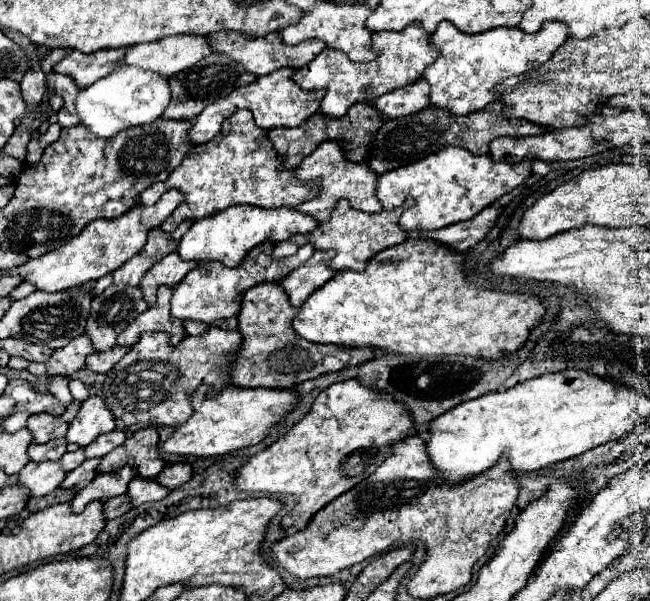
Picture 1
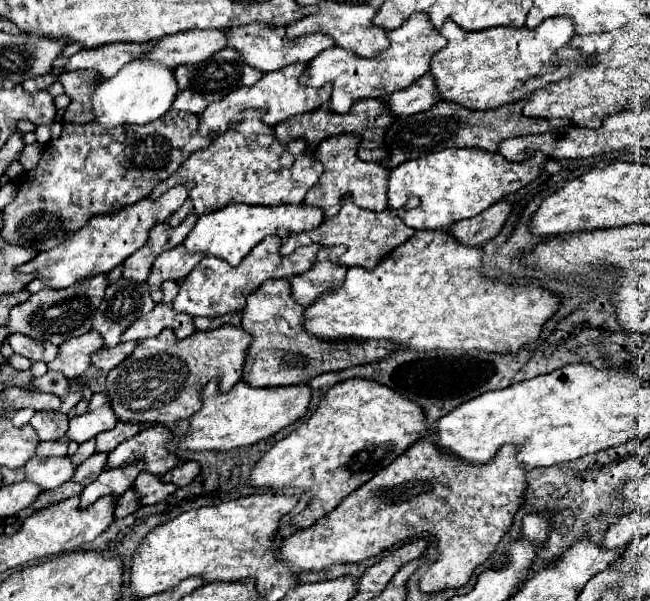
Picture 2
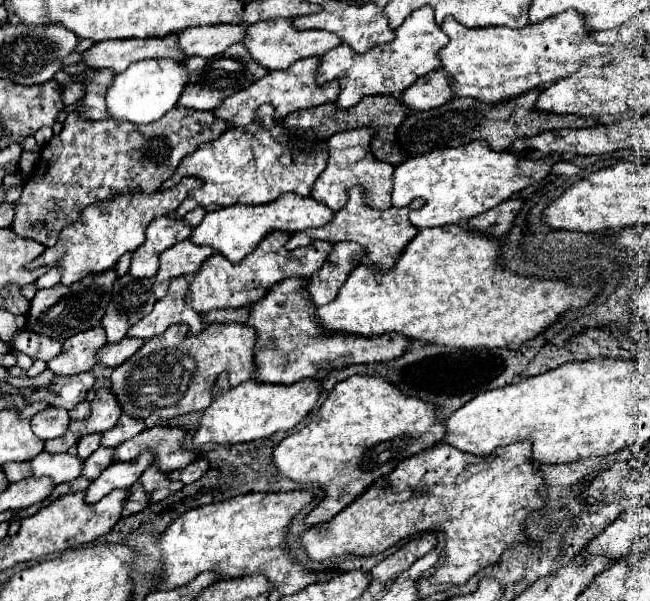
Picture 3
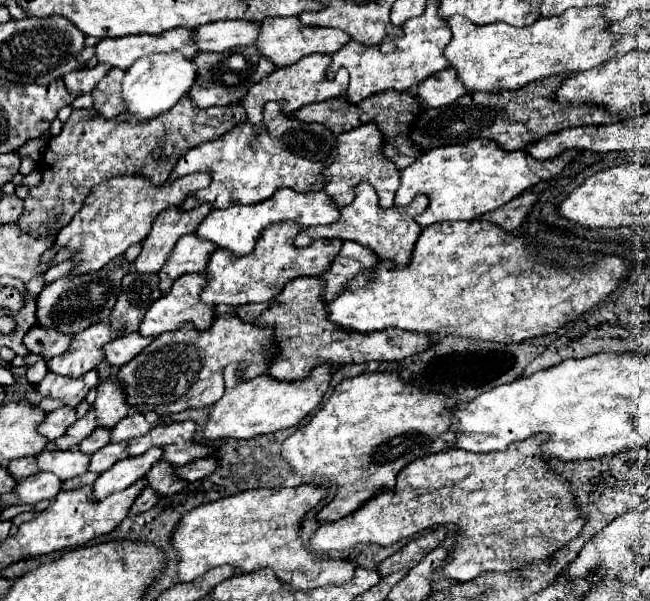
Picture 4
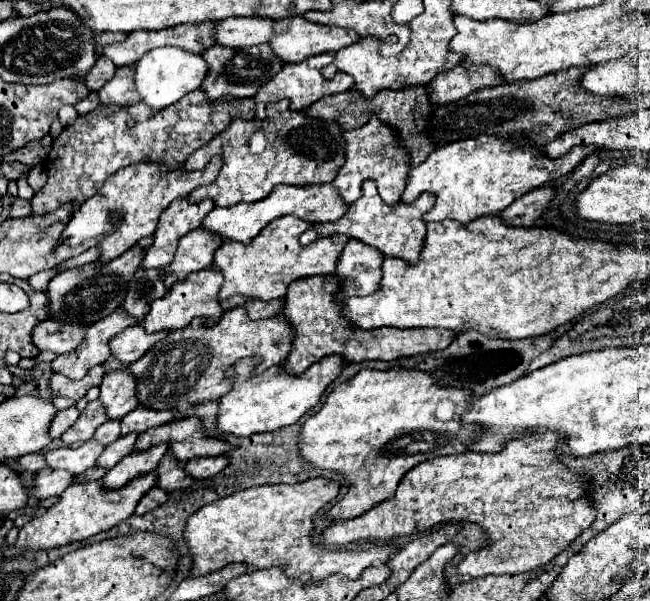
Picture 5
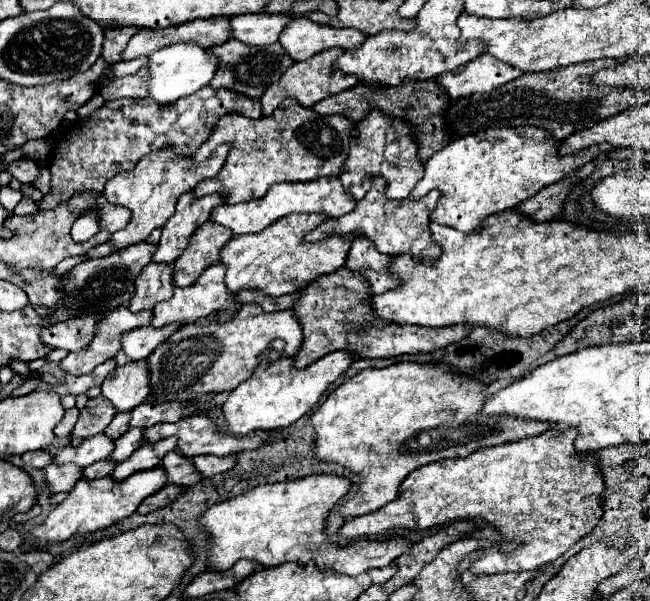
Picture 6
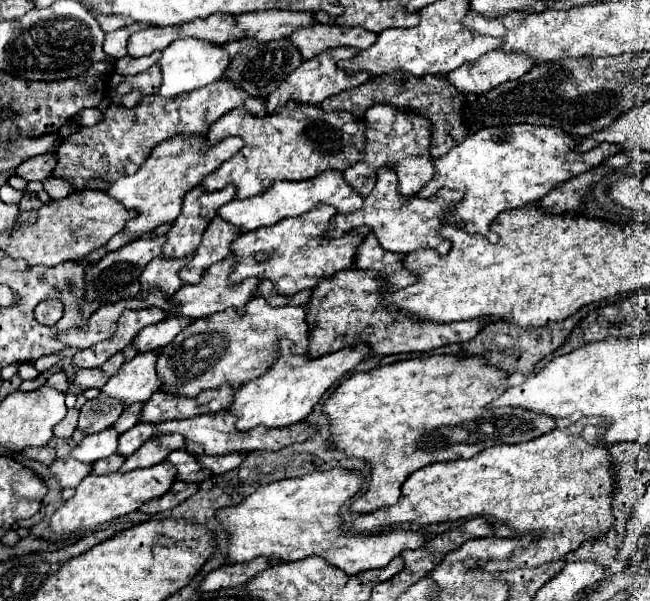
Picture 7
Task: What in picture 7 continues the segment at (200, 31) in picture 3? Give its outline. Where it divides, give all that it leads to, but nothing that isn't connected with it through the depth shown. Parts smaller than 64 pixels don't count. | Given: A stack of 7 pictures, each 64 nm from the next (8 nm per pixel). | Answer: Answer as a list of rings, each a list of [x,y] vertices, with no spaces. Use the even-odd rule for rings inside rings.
[[[294,10],[250,12],[250,14],[240,14],[238,20],[246,38],[254,38],[260,42],[280,40],[290,36],[294,30],[302,26],[316,24],[310,12],[294,12]]]

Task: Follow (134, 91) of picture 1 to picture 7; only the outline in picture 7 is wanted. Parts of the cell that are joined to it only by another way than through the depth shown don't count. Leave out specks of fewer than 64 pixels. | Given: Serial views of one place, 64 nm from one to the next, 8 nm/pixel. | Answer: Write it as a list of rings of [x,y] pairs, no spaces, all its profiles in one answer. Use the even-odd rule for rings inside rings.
[[[180,38],[162,50],[162,58],[158,64],[162,68],[162,86],[160,86],[158,94],[160,96],[178,96],[178,94],[192,92],[196,88],[202,88],[202,86],[208,86],[208,84],[220,80],[230,64],[230,56],[224,46],[208,44],[206,40]]]

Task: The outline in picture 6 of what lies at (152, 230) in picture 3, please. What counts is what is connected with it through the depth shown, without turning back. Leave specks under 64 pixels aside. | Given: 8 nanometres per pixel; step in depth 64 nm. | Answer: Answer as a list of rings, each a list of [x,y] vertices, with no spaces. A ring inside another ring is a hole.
[[[186,192],[184,196],[180,196],[174,216],[162,228],[162,238],[152,260],[164,264],[176,262],[178,256],[186,250],[192,234],[198,230],[198,226],[210,220],[210,212],[216,206],[224,204],[224,198],[224,194],[196,198],[194,192]]]

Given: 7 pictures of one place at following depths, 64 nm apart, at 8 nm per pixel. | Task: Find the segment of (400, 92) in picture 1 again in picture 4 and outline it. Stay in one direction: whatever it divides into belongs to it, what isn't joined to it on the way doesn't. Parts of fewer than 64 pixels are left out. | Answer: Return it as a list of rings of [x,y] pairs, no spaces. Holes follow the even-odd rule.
[[[446,68],[444,72],[438,72],[438,74],[430,76],[428,80],[424,80],[424,84],[420,84],[420,88],[416,88],[414,94],[426,108],[440,108],[440,106],[452,104],[460,96],[464,96],[466,86],[458,78],[456,70]]]

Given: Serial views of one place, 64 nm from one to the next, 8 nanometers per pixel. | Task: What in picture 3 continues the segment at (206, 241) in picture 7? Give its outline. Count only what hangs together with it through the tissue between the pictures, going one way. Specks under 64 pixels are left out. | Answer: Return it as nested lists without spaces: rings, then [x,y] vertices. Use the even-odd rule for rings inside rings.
[[[182,240],[180,244],[168,248],[160,256],[160,270],[154,276],[154,294],[156,298],[164,298],[172,278],[196,274],[202,262],[212,254],[210,246],[198,246],[192,240]]]

